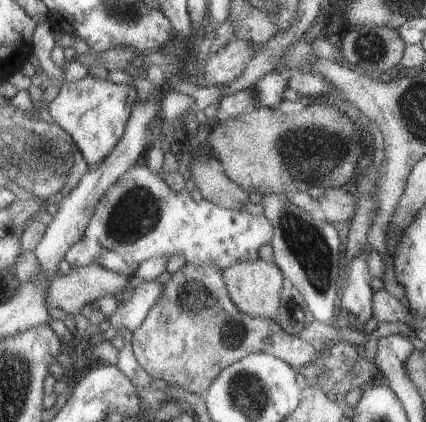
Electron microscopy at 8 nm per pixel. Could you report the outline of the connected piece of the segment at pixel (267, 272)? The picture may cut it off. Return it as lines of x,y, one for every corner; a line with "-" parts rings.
254,259
236,263
225,270
225,279
230,296
234,299
234,303
241,308
241,311
253,317
268,317
272,320
280,315
281,296
286,277
276,261

